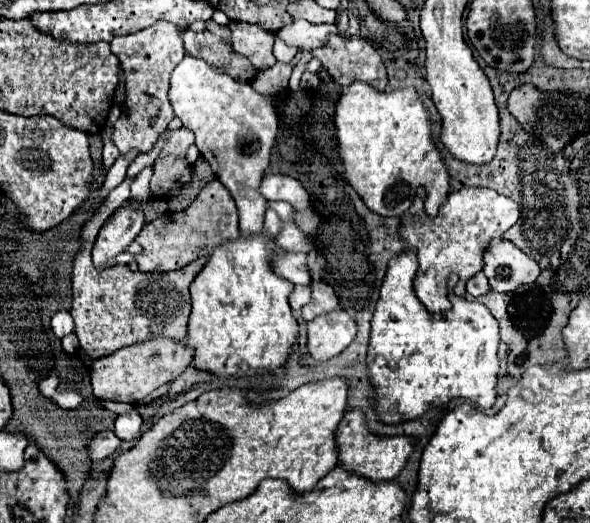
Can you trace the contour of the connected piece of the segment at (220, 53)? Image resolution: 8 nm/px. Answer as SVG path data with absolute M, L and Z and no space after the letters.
M209 20L207 30L203 30L201 34L193 30L185 30L183 42L185 42L185 50L191 56L203 58L205 62L217 68L225 68L227 74L235 80L251 82L257 74L245 56L233 52L231 30L227 26L219 26L217 22Z

